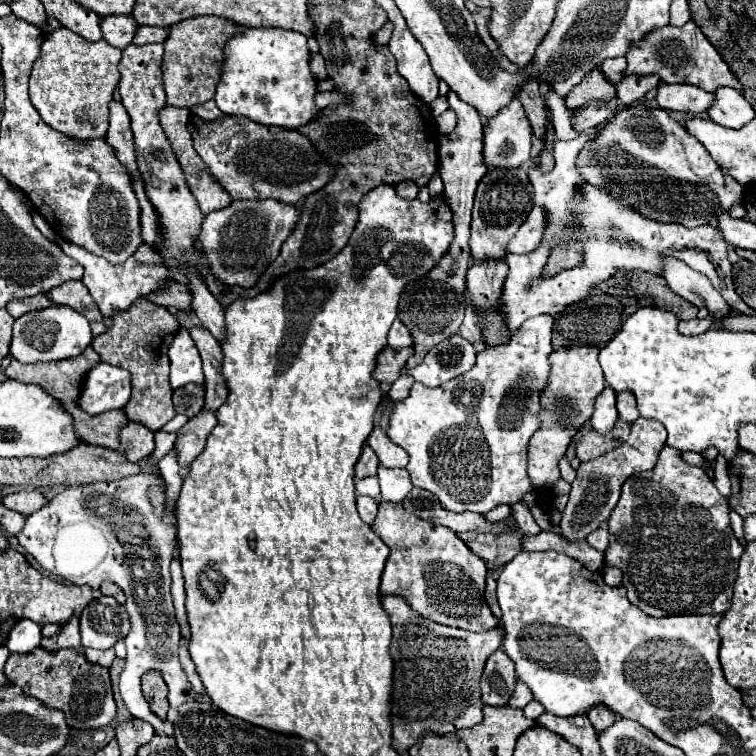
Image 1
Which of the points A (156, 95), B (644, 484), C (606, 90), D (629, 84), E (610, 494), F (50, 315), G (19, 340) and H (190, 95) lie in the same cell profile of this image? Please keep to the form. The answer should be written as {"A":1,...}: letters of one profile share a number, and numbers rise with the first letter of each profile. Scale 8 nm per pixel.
{"A":1,"B":2,"C":3,"D":4,"E":5,"F":6,"G":6,"H":7}

